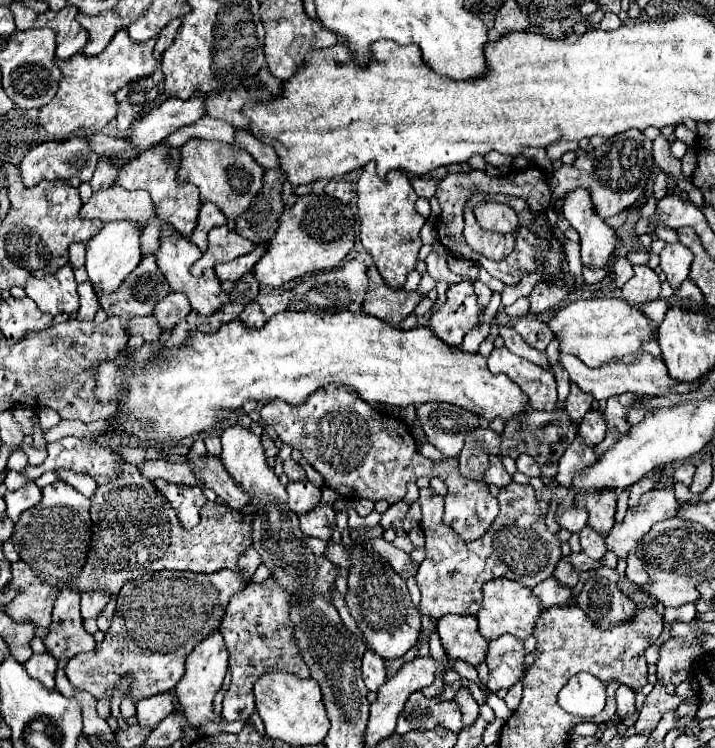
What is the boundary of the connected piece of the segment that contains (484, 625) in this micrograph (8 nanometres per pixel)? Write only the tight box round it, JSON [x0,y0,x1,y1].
[477,578,541,640]

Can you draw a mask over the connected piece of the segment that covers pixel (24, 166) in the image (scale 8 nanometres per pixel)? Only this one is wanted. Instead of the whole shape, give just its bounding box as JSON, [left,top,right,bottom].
[19,138,99,186]

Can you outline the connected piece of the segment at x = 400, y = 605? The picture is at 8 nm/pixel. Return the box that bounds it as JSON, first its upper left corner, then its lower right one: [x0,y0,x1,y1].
[345,548,421,658]

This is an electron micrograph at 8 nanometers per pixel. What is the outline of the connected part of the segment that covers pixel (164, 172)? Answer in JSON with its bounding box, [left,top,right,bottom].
[117,144,201,238]

